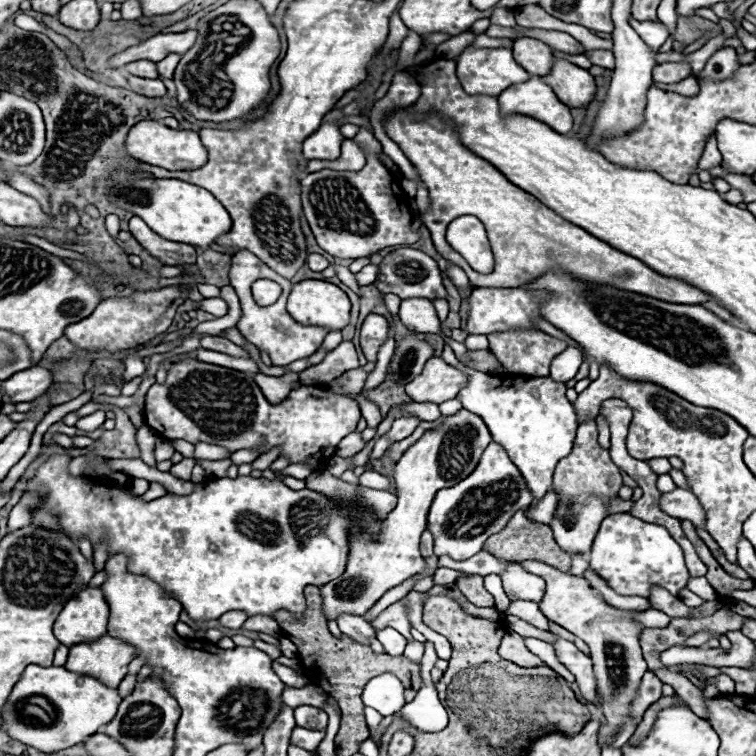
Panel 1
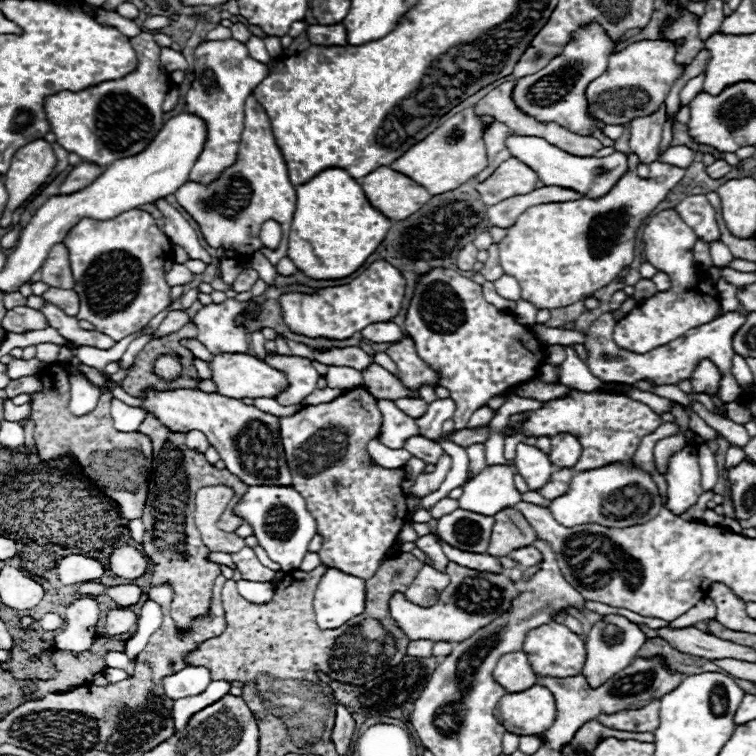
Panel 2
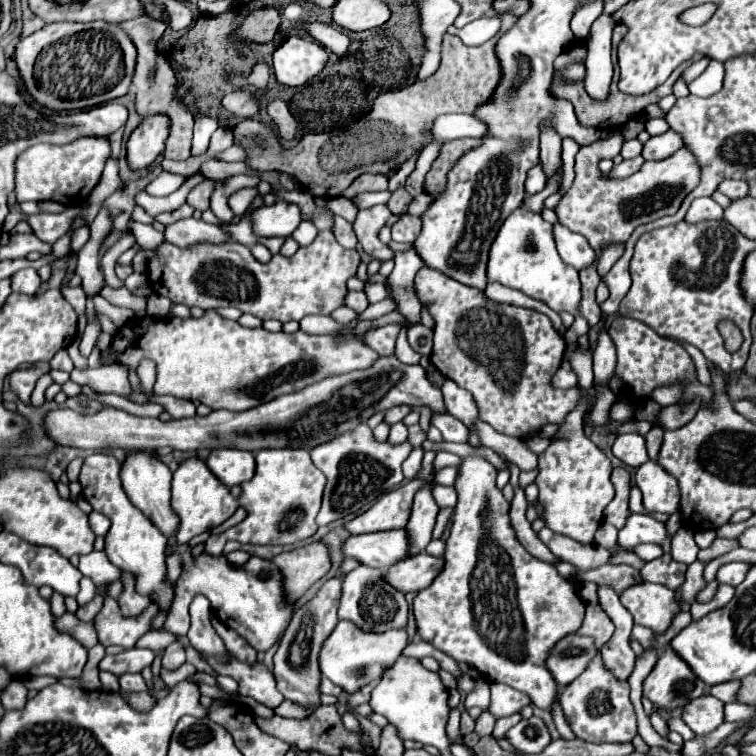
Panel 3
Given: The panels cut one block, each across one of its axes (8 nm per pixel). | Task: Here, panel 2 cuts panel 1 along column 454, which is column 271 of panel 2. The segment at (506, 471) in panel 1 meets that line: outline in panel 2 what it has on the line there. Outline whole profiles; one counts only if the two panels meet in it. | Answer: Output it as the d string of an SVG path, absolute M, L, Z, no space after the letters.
M250 486L232 512L252 526L258 544L274 562L280 564L284 572L296 570L300 566L308 544L316 534L316 520L306 510L304 498L292 486Z

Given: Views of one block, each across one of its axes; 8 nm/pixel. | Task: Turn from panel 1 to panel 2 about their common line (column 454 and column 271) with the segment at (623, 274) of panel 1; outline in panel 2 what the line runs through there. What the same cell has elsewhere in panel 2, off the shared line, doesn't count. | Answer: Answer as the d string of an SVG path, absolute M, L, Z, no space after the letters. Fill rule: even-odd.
M254 96L246 100L244 108L246 108L246 120L234 166L226 168L222 176L210 186L202 186L198 182L188 180L174 192L174 196L178 204L198 222L204 240L212 248L234 250L234 256L240 262L250 260L254 252L262 252L276 266L286 256L288 230L296 206L296 190L288 178L286 162L274 142L272 126L270 120L266 118L264 108L254 100ZM266 220L276 220L282 226L282 242L278 250L268 250L258 240L260 226Z

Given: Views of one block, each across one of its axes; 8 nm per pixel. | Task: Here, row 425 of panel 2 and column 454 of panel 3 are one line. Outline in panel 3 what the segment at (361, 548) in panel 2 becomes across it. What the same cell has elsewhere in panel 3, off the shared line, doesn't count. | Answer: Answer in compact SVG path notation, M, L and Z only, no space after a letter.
M422 268L416 274L414 284L420 302L430 304L430 314L436 322L434 350L430 360L442 376L454 380L460 388L468 390L474 396L474 402L478 406L478 416L482 422L488 422L496 432L514 438L530 436L530 432L538 432L542 426L550 422L554 424L564 422L568 410L576 406L576 398L580 392L576 388L556 390L550 386L550 378L560 368L560 362L564 358L566 342L554 330L548 316L536 310L492 302L480 290L464 286L432 268Z

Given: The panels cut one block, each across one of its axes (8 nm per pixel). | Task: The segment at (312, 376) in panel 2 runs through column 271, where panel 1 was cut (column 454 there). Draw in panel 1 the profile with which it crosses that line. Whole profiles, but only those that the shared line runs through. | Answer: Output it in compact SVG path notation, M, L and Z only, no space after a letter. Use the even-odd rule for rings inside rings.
M448 343L444 346L442 358L460 370L468 372L470 382L460 390L458 400L462 406L478 414L492 432L492 438L504 446L512 462L522 472L534 500L540 500L552 486L552 474L560 458L566 458L576 438L576 414L572 404L566 400L566 384L544 378L526 376L492 376L470 370L460 364ZM516 378L516 380L514 380Z

